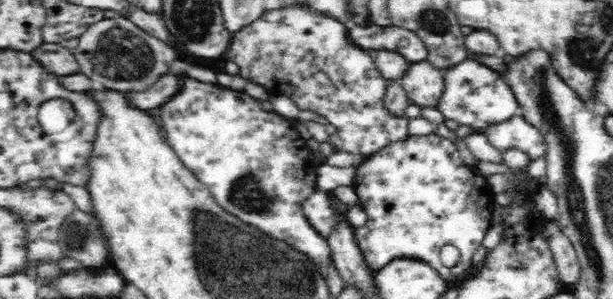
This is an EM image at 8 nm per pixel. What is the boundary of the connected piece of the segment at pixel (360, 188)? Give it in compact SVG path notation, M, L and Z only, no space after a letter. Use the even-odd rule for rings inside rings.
M436 133L408 134L404 140L372 153L355 169L352 185L368 221L360 228L353 228L353 233L372 270L396 255L427 260L450 281L469 270L472 254L491 225L489 214L494 192L482 174L464 164L450 138ZM444 244L456 246L461 254L458 264L453 267L445 267L440 261L438 254Z

